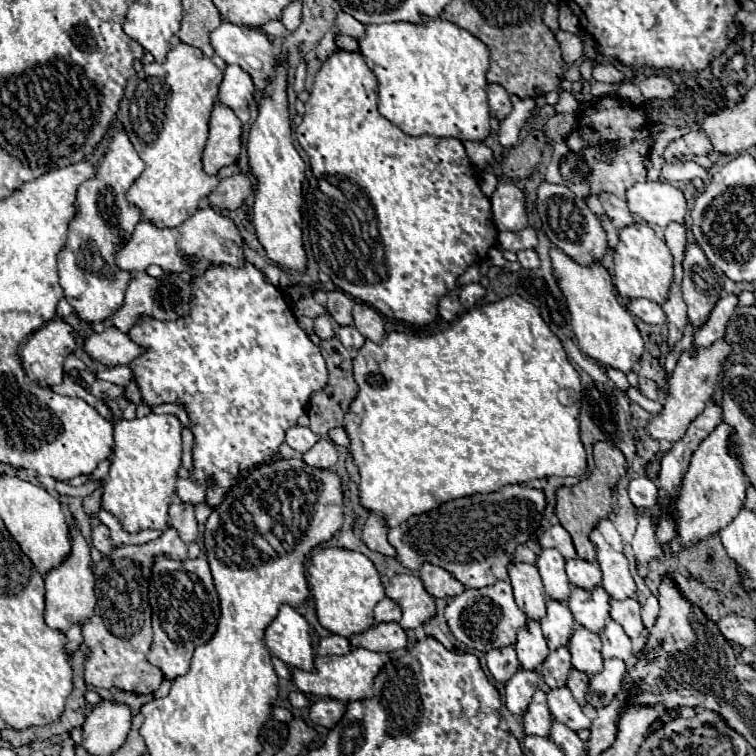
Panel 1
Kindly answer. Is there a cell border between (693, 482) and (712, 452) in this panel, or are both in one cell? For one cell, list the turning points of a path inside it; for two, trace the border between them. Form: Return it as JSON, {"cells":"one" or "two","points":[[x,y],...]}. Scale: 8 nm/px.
{"cells":"one","points":[[703,467]]}

